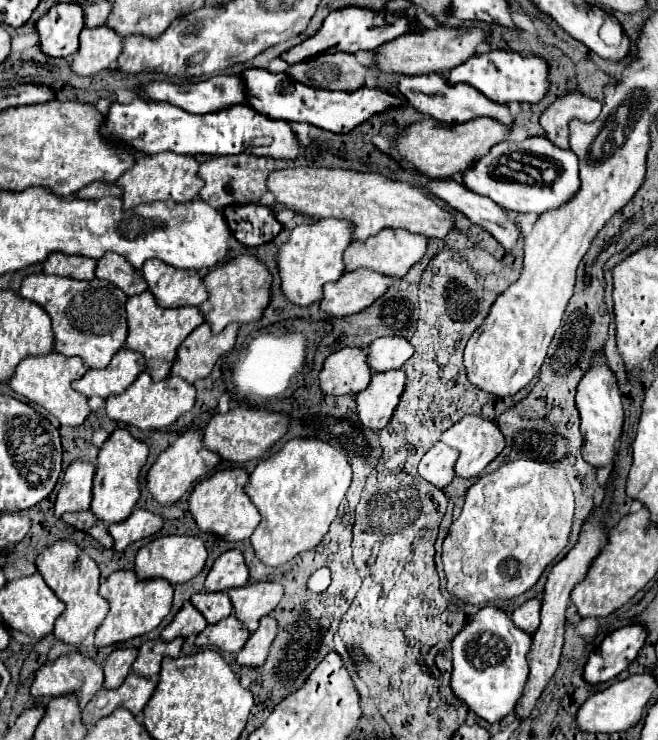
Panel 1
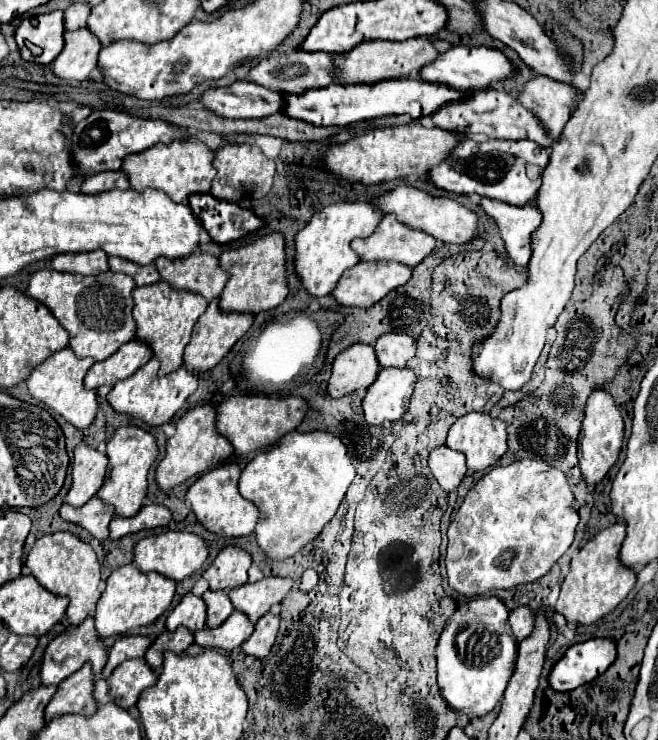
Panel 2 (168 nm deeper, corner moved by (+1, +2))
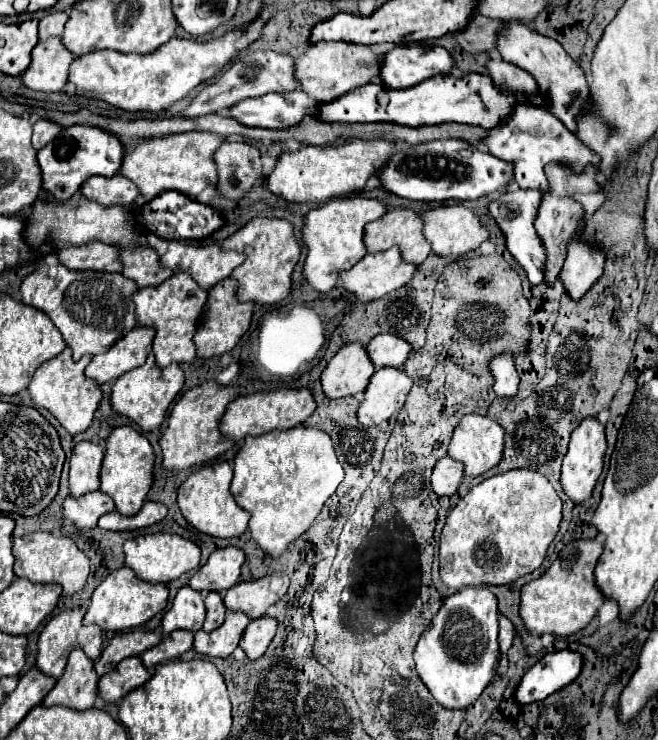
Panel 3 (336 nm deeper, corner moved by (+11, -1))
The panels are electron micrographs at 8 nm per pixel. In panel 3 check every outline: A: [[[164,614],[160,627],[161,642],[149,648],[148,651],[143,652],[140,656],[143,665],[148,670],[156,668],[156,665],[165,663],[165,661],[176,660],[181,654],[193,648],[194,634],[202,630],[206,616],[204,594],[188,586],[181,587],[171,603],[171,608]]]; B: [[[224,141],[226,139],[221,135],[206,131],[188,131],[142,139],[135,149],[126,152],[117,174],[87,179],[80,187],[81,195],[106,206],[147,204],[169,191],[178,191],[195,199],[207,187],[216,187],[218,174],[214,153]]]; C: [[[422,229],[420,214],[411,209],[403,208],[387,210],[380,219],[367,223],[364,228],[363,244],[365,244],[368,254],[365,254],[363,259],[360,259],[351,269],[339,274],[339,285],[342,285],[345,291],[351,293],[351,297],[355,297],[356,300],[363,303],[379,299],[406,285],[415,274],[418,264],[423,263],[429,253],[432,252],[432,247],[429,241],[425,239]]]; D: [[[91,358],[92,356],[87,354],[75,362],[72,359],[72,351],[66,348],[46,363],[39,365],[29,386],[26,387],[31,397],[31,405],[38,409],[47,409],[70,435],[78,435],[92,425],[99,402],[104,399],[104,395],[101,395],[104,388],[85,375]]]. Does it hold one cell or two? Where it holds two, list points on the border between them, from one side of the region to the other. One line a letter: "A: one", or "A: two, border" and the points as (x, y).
A: two, border (193, 634), (189, 630), (177, 628), (162, 635)
B: two, border (118, 173), (120, 172), (134, 184), (137, 190), (138, 202)
C: two, border (368, 253), (386, 250), (394, 245), (406, 261), (417, 264)
D: one

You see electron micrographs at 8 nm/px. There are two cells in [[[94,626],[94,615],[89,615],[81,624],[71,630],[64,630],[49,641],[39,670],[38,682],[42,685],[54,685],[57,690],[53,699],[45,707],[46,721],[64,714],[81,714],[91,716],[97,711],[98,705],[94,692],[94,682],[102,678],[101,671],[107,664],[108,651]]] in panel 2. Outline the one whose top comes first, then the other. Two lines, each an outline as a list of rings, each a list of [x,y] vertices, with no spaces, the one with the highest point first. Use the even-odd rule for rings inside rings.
[[[89,615],[81,624],[71,628],[71,630],[64,630],[59,636],[49,641],[44,656],[42,656],[38,677],[39,684],[57,687],[59,683],[74,675],[77,669],[83,667],[83,664],[86,663],[92,664],[92,672],[96,679],[102,678],[101,671],[103,671],[108,660],[108,651],[103,645],[94,626],[94,615]]]
[[[83,664],[74,675],[57,685],[53,699],[45,707],[46,721],[64,714],[81,714],[91,716],[97,711],[98,705],[94,692],[96,678],[92,672],[92,664]]]

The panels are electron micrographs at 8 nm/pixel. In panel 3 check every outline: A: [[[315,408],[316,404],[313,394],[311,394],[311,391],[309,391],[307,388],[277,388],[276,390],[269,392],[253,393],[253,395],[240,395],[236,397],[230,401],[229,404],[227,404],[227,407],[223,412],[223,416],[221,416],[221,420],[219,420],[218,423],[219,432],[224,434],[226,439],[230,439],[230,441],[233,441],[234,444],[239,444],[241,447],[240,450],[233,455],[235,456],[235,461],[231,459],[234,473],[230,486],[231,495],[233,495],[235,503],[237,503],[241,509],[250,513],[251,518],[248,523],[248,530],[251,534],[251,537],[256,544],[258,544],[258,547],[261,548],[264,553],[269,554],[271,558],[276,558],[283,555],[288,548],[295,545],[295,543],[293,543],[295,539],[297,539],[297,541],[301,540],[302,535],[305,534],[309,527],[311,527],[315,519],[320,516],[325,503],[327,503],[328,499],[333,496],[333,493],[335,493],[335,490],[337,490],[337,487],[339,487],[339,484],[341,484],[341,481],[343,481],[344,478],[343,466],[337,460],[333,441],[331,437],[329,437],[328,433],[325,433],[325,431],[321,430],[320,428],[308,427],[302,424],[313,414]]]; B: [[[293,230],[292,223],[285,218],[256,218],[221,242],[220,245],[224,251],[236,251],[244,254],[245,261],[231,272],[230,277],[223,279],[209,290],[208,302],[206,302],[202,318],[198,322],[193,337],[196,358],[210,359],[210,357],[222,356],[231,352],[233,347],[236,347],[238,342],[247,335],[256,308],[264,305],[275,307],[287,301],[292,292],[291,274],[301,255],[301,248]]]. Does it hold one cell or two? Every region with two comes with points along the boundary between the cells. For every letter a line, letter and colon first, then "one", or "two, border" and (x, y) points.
A: two, border (302, 424), (285, 429), (274, 428), (256, 436), (250, 435), (239, 444)
B: two, border (229, 278), (237, 284), (235, 297), (239, 301), (251, 302), (255, 308)

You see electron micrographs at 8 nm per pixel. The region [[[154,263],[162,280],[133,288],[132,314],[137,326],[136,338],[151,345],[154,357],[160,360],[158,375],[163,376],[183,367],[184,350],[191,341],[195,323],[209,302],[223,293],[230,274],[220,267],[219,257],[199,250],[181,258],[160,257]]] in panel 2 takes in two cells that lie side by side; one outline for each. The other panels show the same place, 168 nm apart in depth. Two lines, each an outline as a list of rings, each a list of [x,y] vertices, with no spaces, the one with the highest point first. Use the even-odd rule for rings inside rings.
[[[199,250],[193,251],[191,254],[181,258],[171,259],[160,257],[154,263],[162,280],[166,280],[168,284],[171,284],[177,290],[198,293],[207,302],[220,297],[230,278],[229,272],[223,267],[220,267],[219,257],[204,254],[204,252]]]
[[[166,280],[133,288],[132,297],[132,314],[137,326],[136,338],[148,342],[154,357],[160,360],[158,375],[167,375],[183,367],[185,347],[191,341],[195,323],[204,314],[209,302],[198,293],[173,288]]]

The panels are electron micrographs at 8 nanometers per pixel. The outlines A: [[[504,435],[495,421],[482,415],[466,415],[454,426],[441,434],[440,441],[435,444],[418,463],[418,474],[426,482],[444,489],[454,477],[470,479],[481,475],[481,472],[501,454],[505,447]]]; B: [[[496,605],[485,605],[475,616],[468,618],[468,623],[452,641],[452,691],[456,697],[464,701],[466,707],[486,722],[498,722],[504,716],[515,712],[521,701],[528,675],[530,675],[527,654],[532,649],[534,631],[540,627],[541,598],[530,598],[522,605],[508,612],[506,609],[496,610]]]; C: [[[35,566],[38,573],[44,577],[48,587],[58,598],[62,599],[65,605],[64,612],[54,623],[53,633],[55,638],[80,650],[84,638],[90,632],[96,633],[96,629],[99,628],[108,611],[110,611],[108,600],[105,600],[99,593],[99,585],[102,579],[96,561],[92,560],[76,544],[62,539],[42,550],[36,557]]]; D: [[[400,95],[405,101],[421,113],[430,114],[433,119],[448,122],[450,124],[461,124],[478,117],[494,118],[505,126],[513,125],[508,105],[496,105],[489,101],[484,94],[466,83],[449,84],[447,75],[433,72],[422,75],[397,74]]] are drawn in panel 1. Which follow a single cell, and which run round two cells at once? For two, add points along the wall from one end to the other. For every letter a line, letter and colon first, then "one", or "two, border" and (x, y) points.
A: two, border (440, 441), (454, 448), (458, 454), (454, 463), (455, 476)
B: two, border (510, 612), (511, 621), (517, 627), (531, 634)
C: one
D: one

